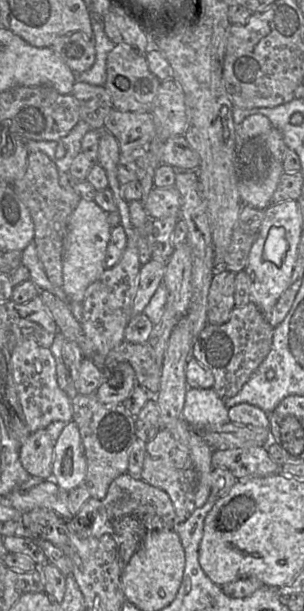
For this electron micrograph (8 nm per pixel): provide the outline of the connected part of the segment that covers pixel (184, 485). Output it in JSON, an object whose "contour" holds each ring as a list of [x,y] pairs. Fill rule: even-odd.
{"contour":[[[180,419],[174,426],[160,428],[154,439],[146,442],[146,453],[141,472],[141,480],[165,491],[169,495],[175,509],[177,523],[186,520],[195,509],[195,495],[199,484],[199,475],[196,472],[188,448],[190,433],[196,433],[198,431],[192,430],[189,426],[190,425],[184,419]]]}

